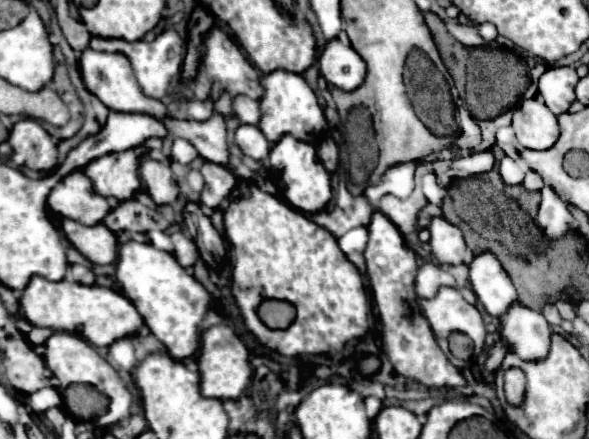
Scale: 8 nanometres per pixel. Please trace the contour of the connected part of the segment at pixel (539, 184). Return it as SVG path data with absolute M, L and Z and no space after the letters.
M530 171L530 173L526 175L526 179L524 179L522 185L524 185L528 191L540 191L540 189L544 187L544 181L542 181L542 177L540 177L538 173Z

